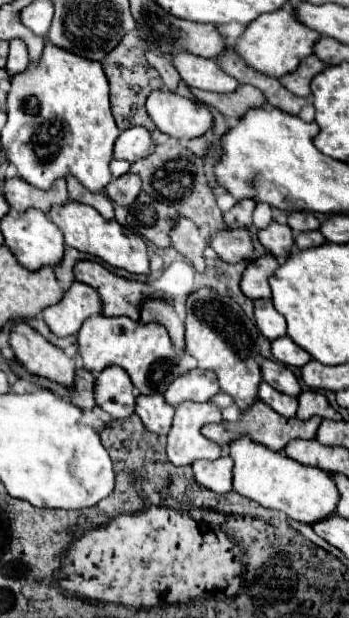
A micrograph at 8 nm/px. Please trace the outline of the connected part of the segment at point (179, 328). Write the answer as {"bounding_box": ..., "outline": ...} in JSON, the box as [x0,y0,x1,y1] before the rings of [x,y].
{"bounding_box":[140,300,184,350],"outline":[[[164,300],[144,302],[140,320],[144,324],[150,324],[150,322],[162,324],[168,330],[168,334],[172,338],[172,344],[176,348],[184,350],[184,322],[182,322],[182,318],[178,318],[178,314],[176,314],[176,310],[170,302],[164,302]]]}

